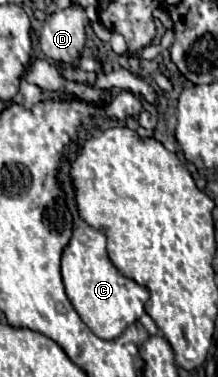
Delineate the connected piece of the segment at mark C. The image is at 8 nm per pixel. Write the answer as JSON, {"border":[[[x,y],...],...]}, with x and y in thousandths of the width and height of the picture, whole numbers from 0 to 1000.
{"border":[[[390,597],[335,613],[317,650],[280,682],[289,703],[289,756],[307,788],[344,825],[362,830],[372,851],[463,899],[528,899],[546,894],[592,862],[610,862],[656,830],[665,804],[683,793],[683,772],[619,745],[564,735],[546,714],[509,698],[491,671],[491,629]]]}

